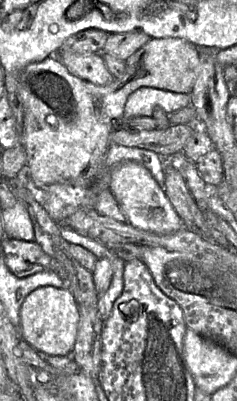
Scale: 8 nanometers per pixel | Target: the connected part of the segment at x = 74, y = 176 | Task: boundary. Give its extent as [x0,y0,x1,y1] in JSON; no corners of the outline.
[17,38,201,204]

